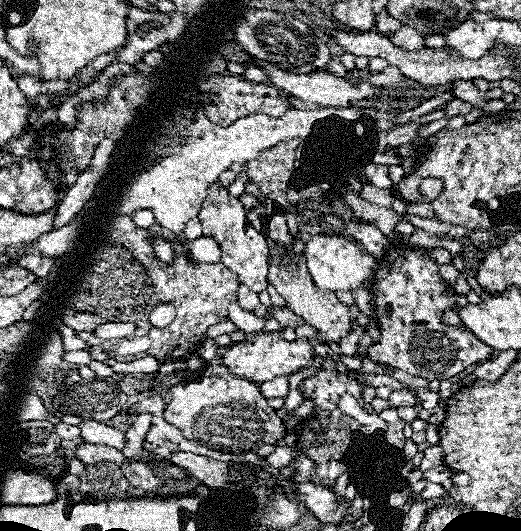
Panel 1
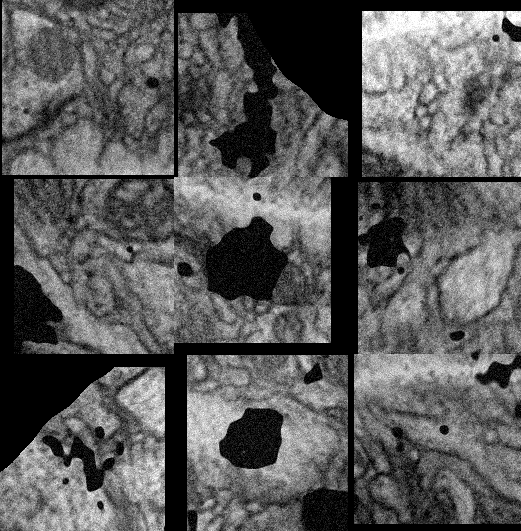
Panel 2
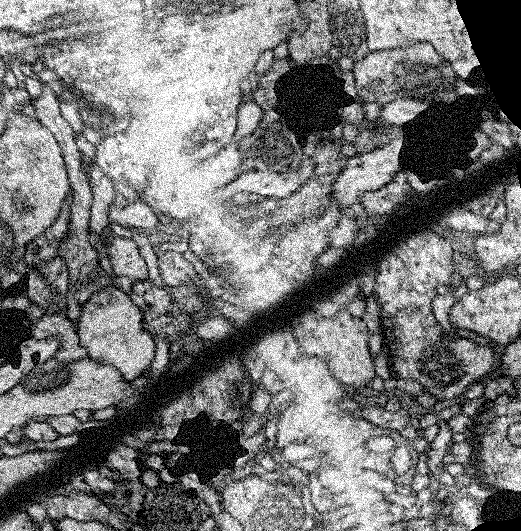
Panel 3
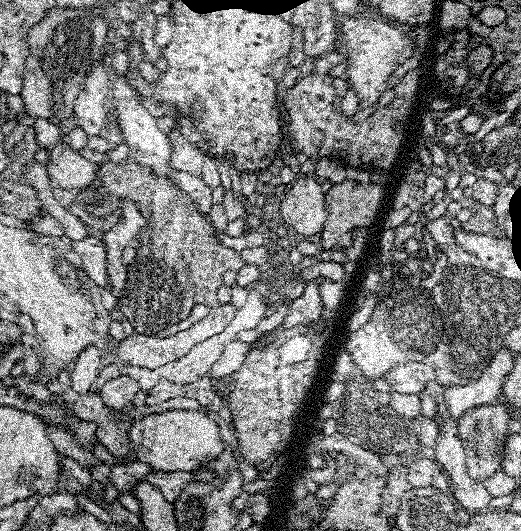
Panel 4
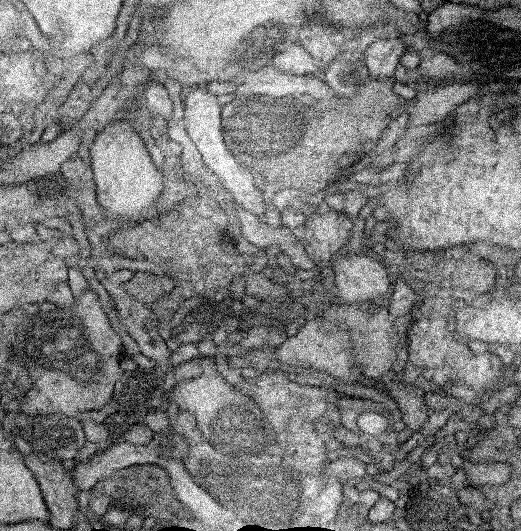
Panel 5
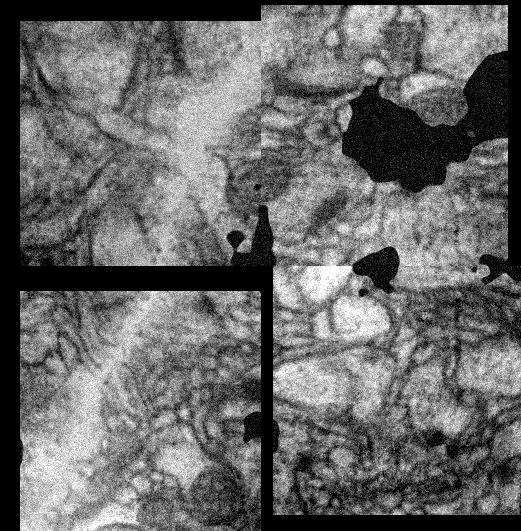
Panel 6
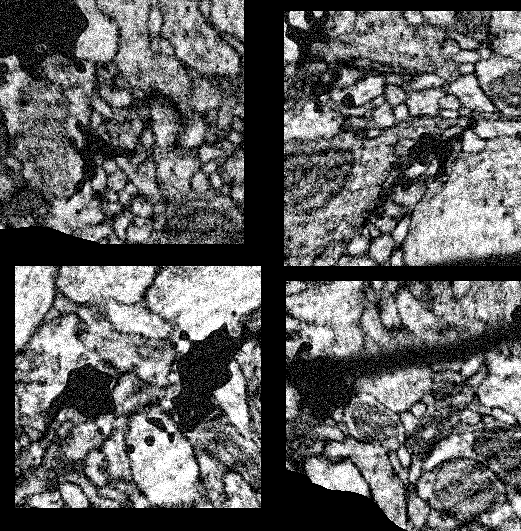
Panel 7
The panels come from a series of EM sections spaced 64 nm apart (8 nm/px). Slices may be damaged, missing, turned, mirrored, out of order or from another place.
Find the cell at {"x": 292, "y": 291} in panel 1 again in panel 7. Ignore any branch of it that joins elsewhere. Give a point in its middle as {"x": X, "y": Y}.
{"x": 130, "y": 7}

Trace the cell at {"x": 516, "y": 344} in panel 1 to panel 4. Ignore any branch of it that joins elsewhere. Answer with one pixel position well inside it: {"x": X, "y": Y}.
{"x": 377, "y": 49}

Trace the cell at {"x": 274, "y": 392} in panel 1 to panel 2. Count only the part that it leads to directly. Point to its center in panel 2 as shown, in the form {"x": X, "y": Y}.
{"x": 166, "y": 141}

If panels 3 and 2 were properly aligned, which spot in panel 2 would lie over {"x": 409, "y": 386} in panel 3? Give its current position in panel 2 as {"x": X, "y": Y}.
{"x": 80, "y": 73}

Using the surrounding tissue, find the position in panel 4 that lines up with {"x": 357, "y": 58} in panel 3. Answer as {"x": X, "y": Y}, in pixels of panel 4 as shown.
{"x": 22, "y": 109}

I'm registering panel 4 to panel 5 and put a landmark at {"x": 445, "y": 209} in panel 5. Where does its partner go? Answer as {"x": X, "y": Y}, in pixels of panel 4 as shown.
{"x": 247, "y": 123}

